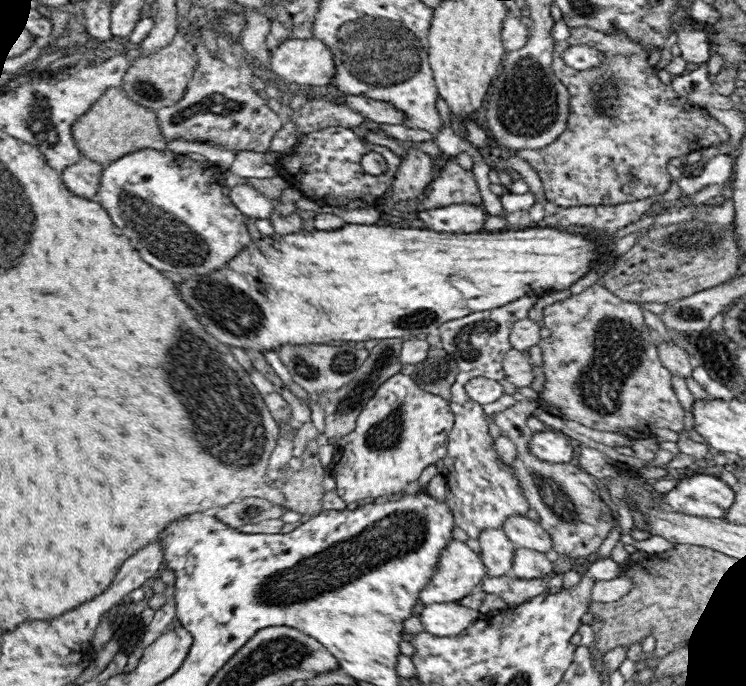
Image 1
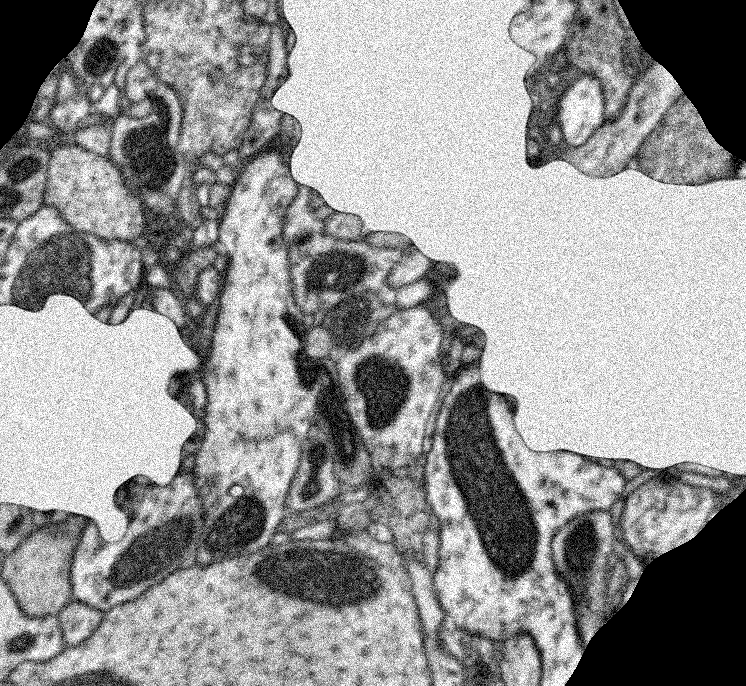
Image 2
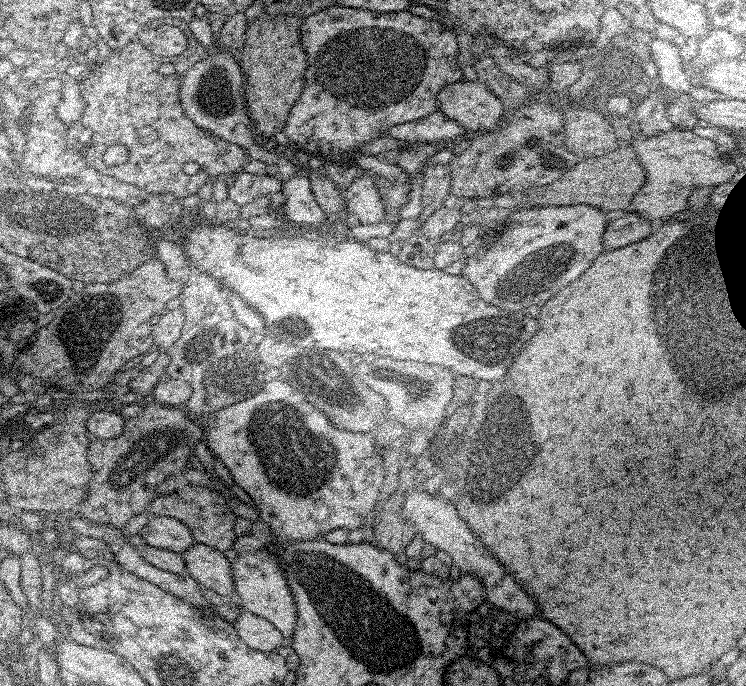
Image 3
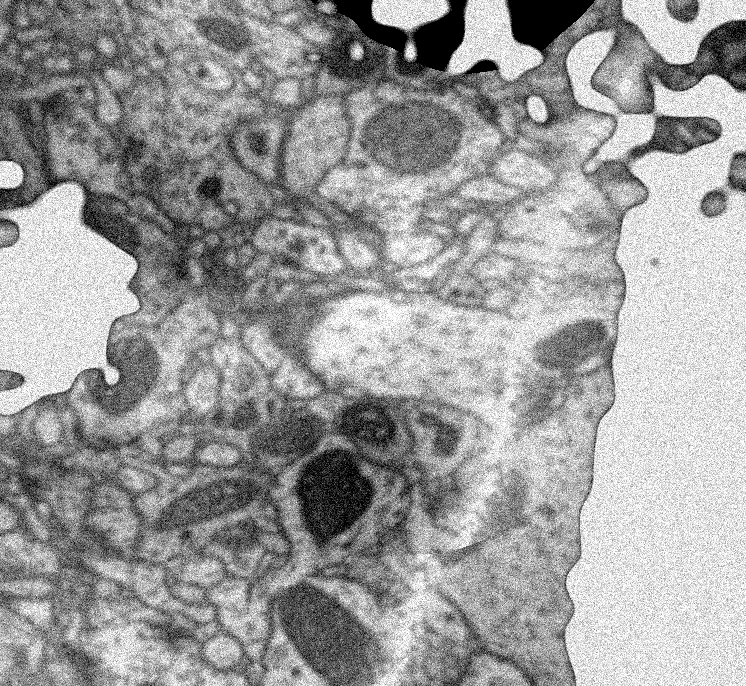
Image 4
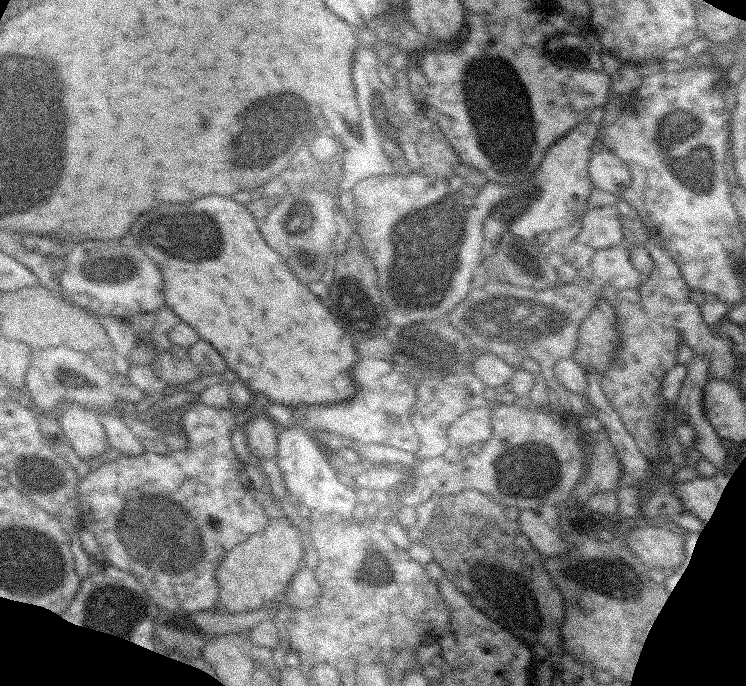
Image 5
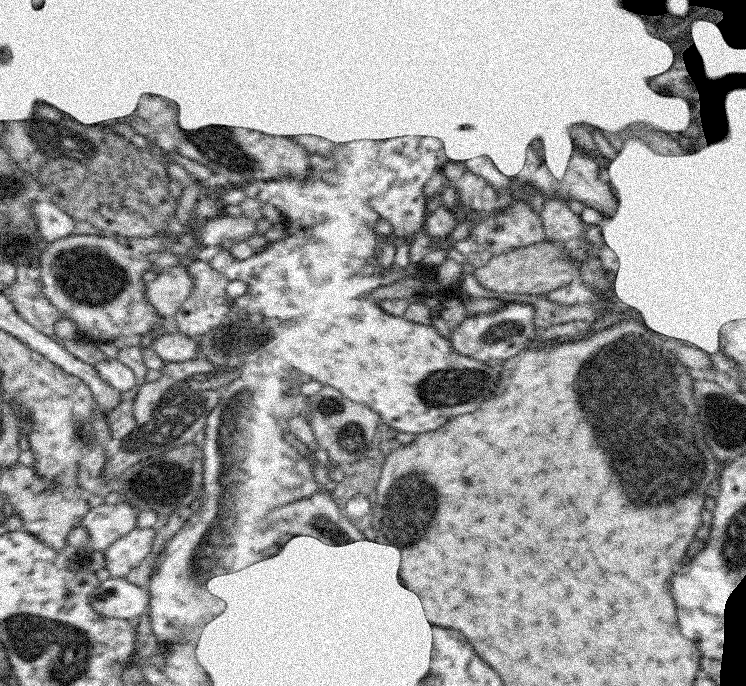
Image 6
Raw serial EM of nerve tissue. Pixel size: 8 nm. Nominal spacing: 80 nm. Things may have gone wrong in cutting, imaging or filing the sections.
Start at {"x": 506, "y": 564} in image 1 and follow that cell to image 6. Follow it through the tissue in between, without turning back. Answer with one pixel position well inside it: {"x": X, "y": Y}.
{"x": 128, "y": 551}

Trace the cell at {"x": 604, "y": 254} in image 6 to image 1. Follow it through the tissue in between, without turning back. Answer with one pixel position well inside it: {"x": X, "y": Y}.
{"x": 43, "y": 107}

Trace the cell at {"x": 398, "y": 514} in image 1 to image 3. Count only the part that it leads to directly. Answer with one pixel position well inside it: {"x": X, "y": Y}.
{"x": 352, "y": 620}

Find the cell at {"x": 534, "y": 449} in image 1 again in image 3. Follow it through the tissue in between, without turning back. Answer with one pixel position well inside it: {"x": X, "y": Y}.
{"x": 103, "y": 425}

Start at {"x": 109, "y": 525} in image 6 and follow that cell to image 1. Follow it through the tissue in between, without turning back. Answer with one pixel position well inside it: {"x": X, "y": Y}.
{"x": 524, "y": 532}

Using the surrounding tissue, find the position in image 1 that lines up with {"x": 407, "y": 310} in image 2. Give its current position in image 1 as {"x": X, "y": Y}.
{"x": 453, "y": 406}

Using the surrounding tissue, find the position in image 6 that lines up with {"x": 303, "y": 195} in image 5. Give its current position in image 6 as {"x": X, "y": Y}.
{"x": 357, "y": 456}

